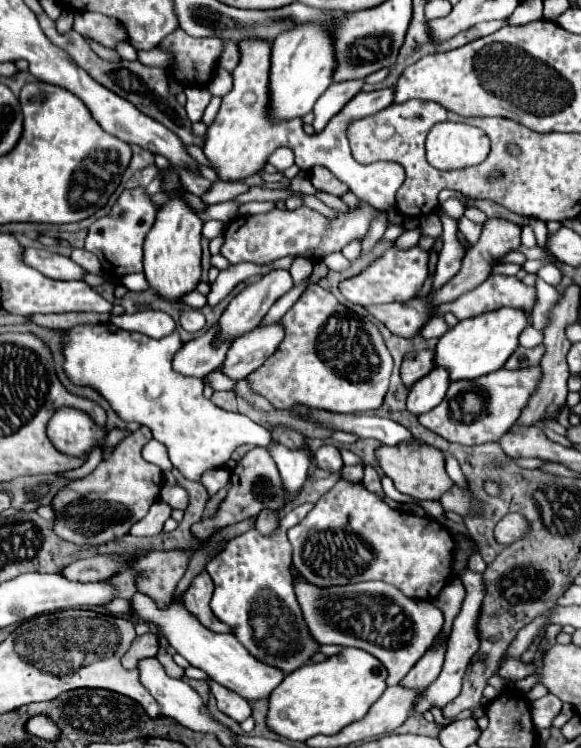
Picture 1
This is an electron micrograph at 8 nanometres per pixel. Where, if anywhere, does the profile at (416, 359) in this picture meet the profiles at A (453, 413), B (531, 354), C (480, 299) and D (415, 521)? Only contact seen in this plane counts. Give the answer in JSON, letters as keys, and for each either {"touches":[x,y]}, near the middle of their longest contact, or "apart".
{"A":"apart","B":"apart","C":"apart","D":"apart"}

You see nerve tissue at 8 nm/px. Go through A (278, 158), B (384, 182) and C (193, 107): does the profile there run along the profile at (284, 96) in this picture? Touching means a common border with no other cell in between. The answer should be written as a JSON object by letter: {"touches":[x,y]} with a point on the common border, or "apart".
{"A":"apart","B":{"touches":[268,94]},"C":"apart"}

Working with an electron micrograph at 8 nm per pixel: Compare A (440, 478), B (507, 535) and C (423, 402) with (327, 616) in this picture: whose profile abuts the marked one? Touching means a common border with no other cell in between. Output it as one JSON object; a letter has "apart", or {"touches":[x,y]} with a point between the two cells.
{"A":"apart","B":"apart","C":"apart"}

